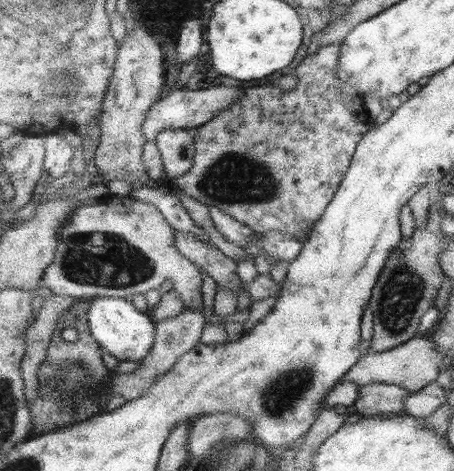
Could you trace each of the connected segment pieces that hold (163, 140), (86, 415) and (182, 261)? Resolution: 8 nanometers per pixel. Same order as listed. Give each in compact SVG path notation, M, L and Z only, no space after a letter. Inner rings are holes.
M184 128L161 131L157 138L168 181L192 170L196 160L194 132Z
M75 302L74 306L69 308L59 320L59 325L57 325L49 347L49 354L40 368L40 395L30 405L30 411L33 415L33 430L26 440L51 431L59 431L63 427L73 426L75 423L81 423L81 421L86 421L101 414L101 412L105 412L104 392L107 392L107 383L114 373L105 367L105 362L101 358L104 350L92 335L88 322L89 310L89 303ZM65 328L77 330L78 339L73 342L63 340L61 332Z
M113 195L110 202L79 206L59 230L61 243L57 248L56 260L47 270L43 282L43 286L51 288L56 294L73 298L108 296L129 299L139 294L146 296L149 290L158 289L163 282L170 280L187 308L195 312L203 311L202 270L179 252L176 246L177 231L155 204L131 196Z

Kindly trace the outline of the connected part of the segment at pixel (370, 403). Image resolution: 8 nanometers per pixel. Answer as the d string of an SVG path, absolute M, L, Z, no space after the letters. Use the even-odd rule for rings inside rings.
M384 383L361 386L361 395L354 405L357 412L365 417L389 417L408 414L405 410L405 397L410 393L396 386Z

